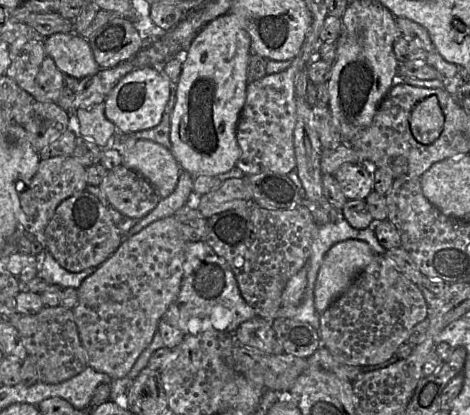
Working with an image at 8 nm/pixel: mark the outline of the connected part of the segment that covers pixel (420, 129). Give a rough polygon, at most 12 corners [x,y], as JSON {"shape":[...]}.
{"shape":[[436,96],[411,112],[412,134],[422,144],[440,136],[444,116]]}

